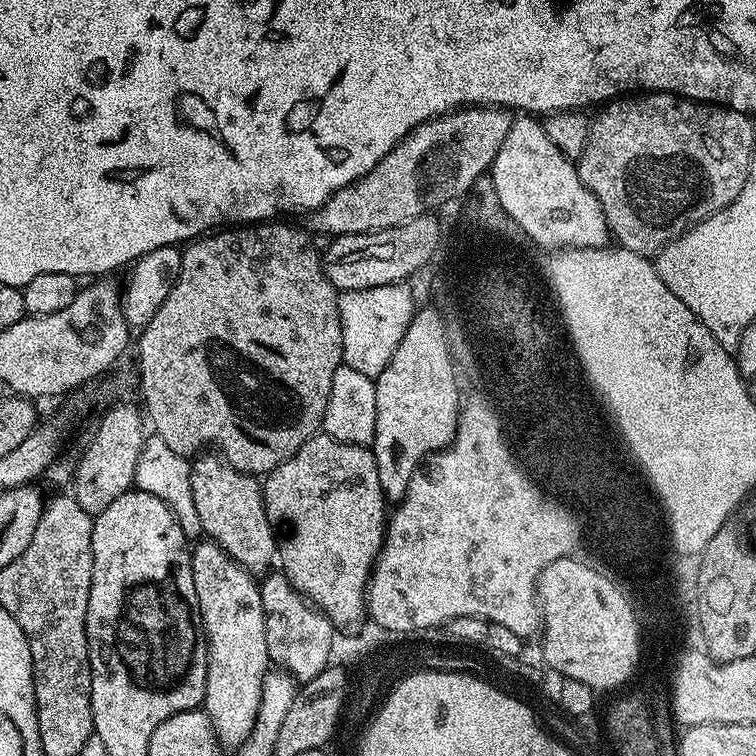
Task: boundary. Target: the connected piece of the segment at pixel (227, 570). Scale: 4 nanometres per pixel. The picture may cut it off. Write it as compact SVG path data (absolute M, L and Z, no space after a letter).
M204 538L200 545L191 549L192 573L194 574L194 594L196 610L204 639L208 641L208 665L206 666L206 690L202 711L210 718L212 729L221 749L239 749L240 744L250 734L258 716L260 694L264 673L269 671L270 661L266 646L266 630L264 629L264 611L262 610L262 594L257 579L242 567L222 546L213 540Z

